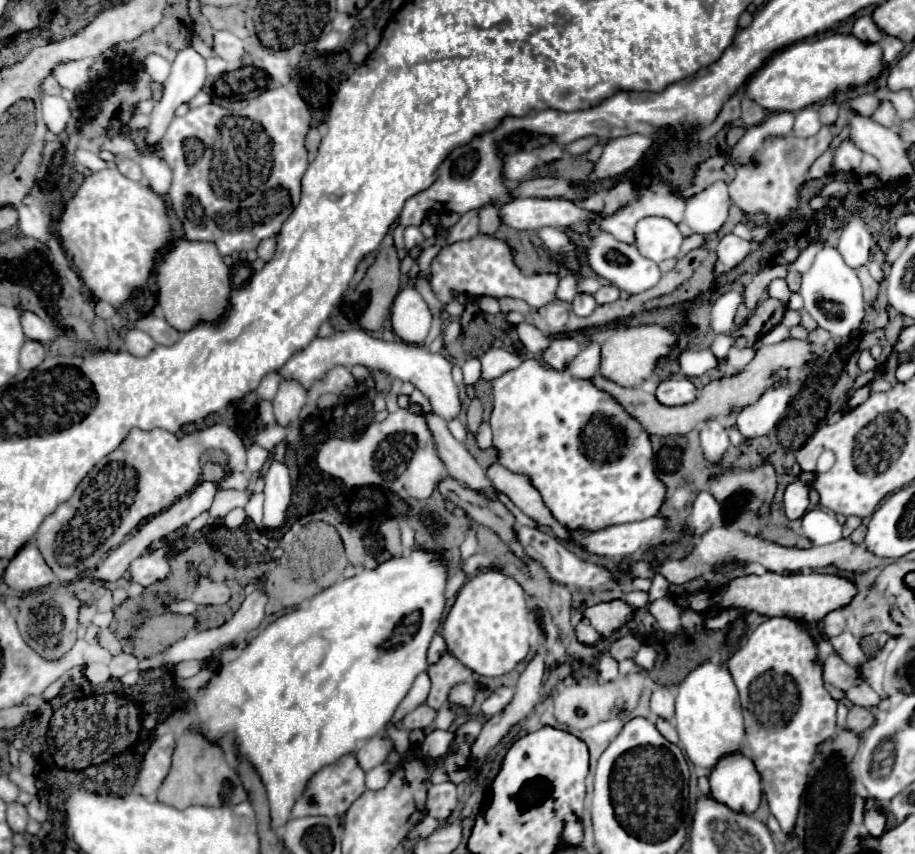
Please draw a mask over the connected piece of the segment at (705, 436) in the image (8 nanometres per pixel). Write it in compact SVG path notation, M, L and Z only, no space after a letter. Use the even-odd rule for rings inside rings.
M709 420L701 426L701 448L707 462L717 464L721 462L725 450L729 448L729 436L721 420Z

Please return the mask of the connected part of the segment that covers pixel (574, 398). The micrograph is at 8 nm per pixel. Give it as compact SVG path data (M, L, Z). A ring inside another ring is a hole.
M525 360L519 368L509 370L503 376L499 376L497 380L493 380L493 412L491 412L489 424L491 424L491 430L493 430L493 448L497 450L497 462L501 466L505 466L507 470L511 470L511 472L527 474L531 486L539 490L545 506L551 510L551 514L557 518L557 522L561 526L565 526L567 530L595 532L595 530L603 530L603 528L625 524L625 522L645 520L645 518L657 516L661 506L667 500L667 486L659 480L659 476L657 476L657 472L653 468L653 448L651 448L649 434L611 394L599 390L593 384L593 380L575 378L565 370L545 370L545 368L541 368L537 364L537 360Z

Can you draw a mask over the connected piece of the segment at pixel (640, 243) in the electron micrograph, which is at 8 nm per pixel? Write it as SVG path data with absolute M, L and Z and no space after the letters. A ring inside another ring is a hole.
M647 216L637 222L635 246L645 258L653 262L675 258L681 250L681 244L683 236L671 220L659 216Z

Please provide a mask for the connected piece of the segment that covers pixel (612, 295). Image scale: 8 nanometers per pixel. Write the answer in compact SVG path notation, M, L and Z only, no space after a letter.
M609 284L609 286L605 286L605 289L600 289L596 292L594 298L598 305L615 302L619 298L619 288L613 286L613 284Z

